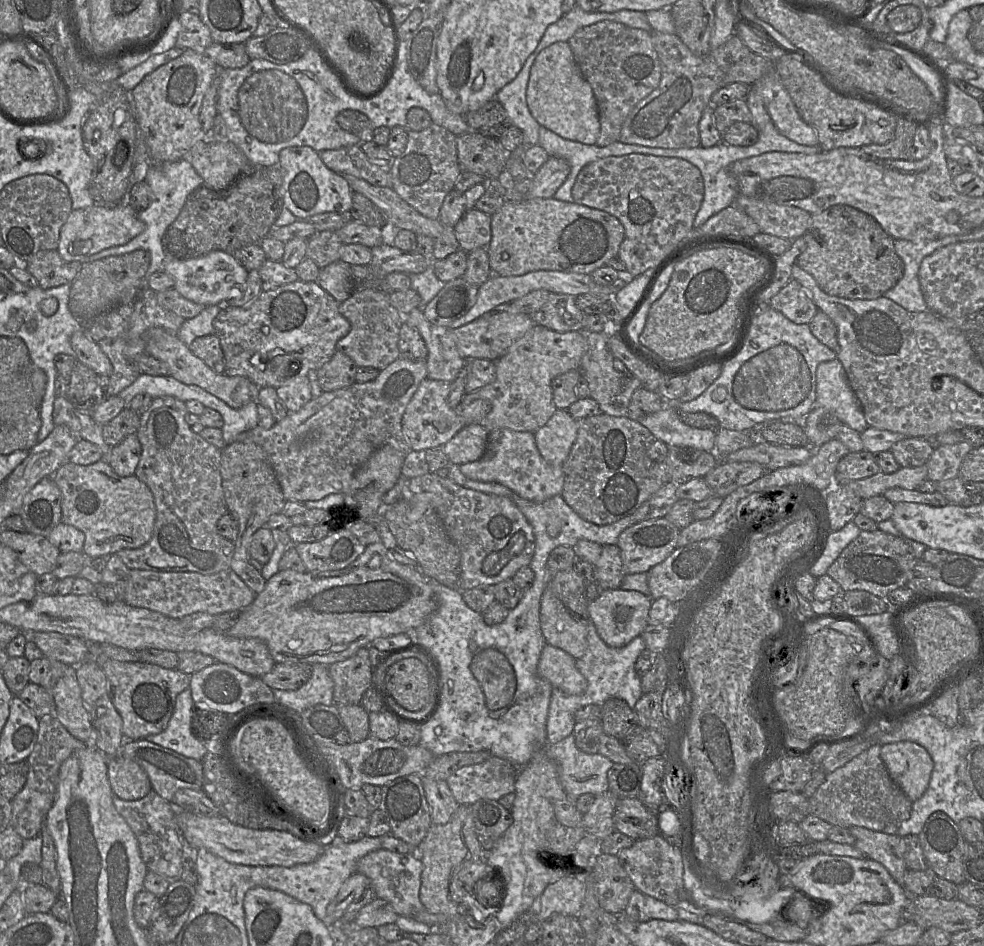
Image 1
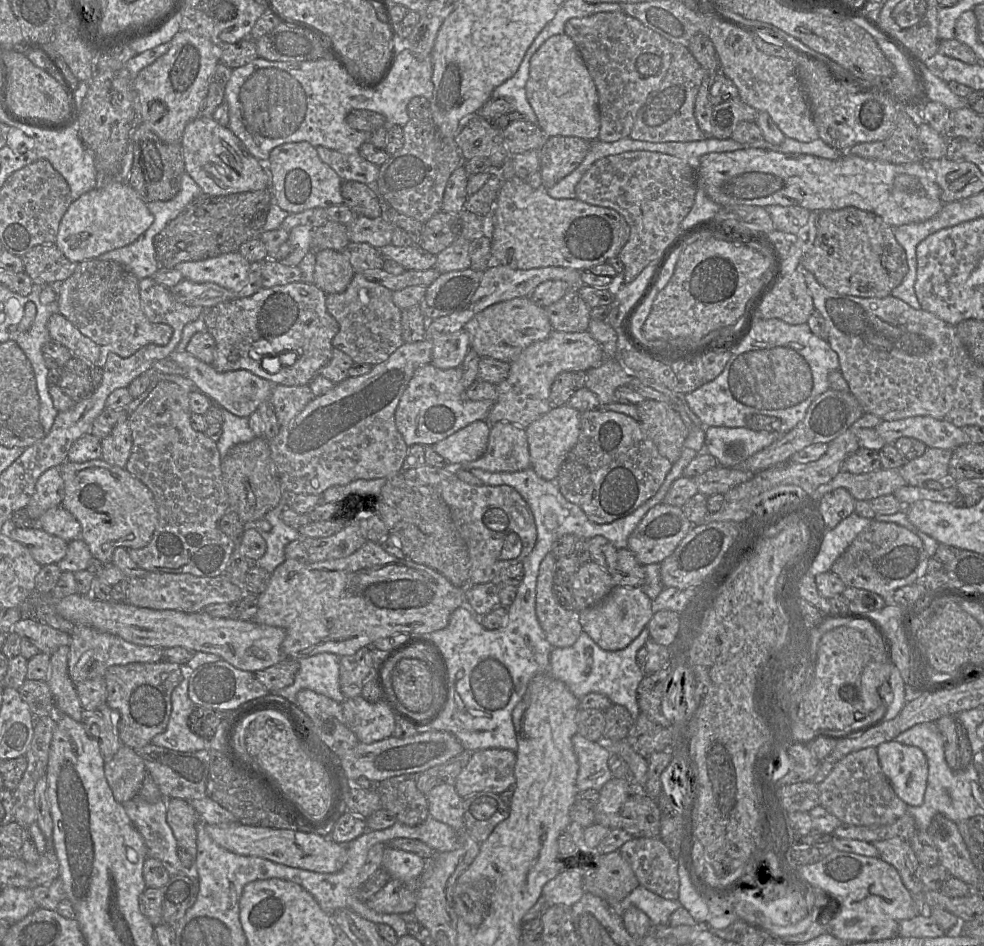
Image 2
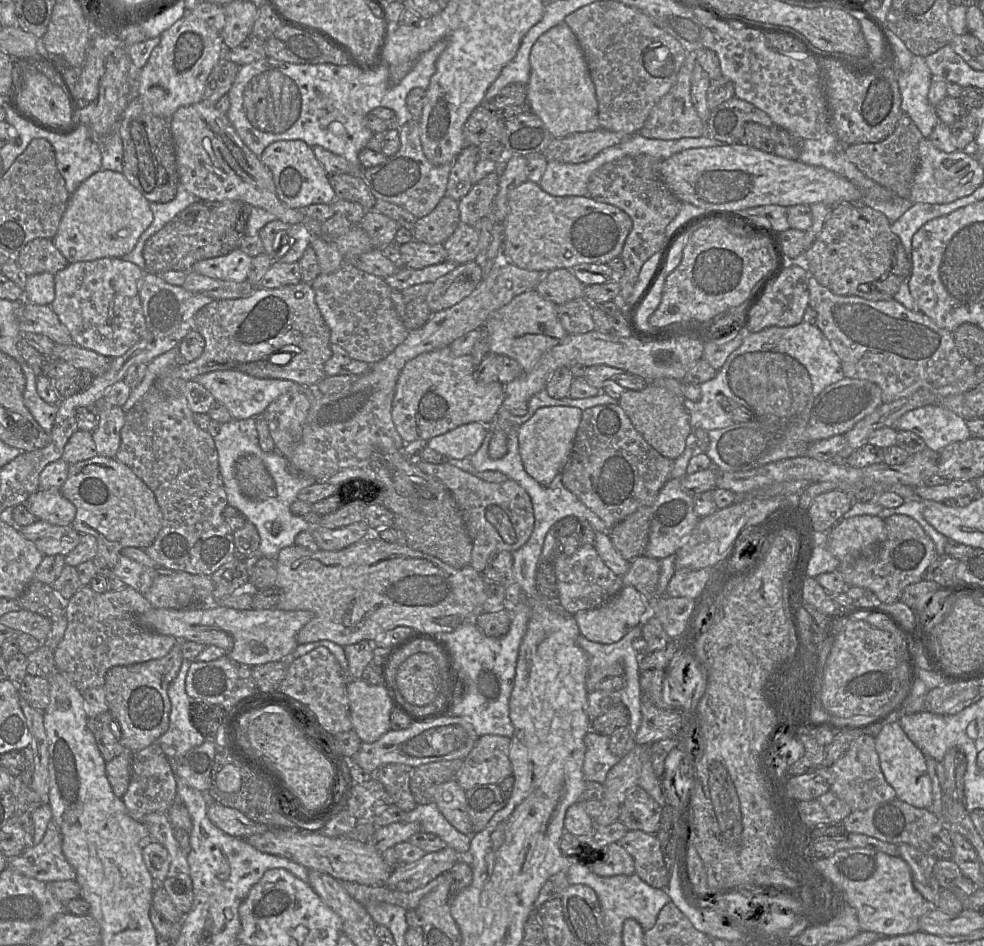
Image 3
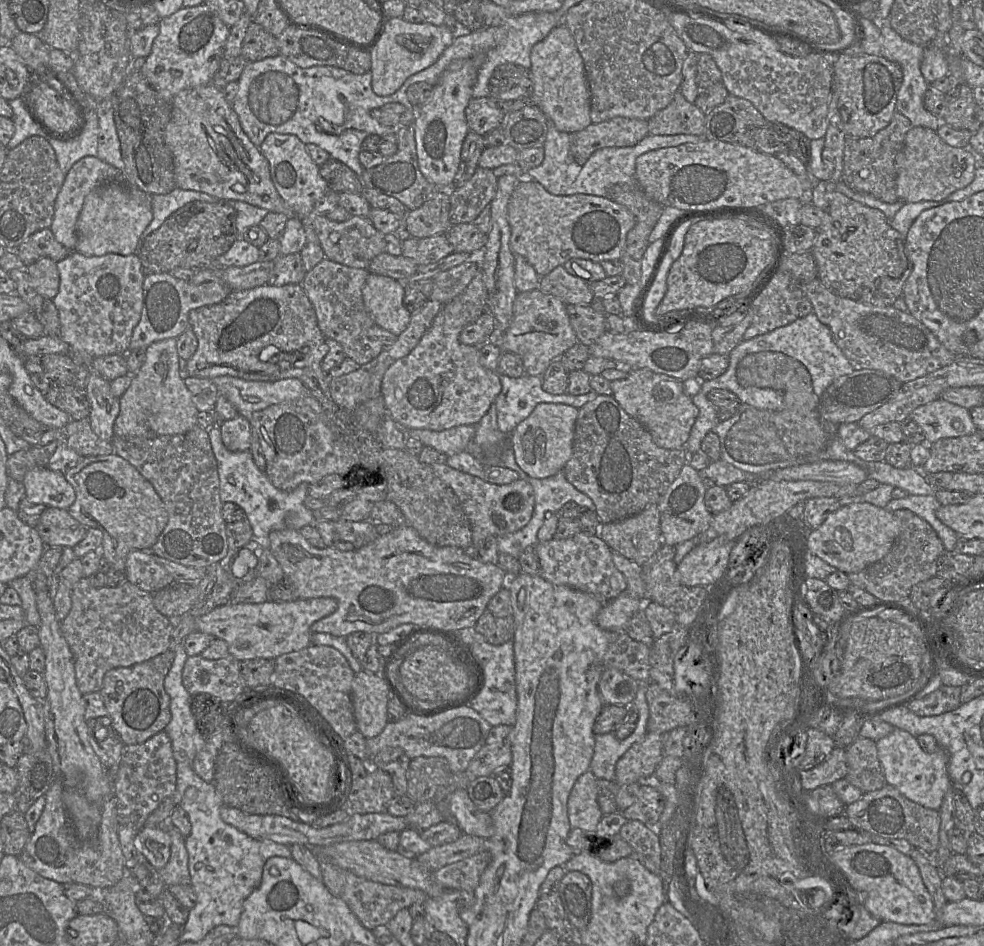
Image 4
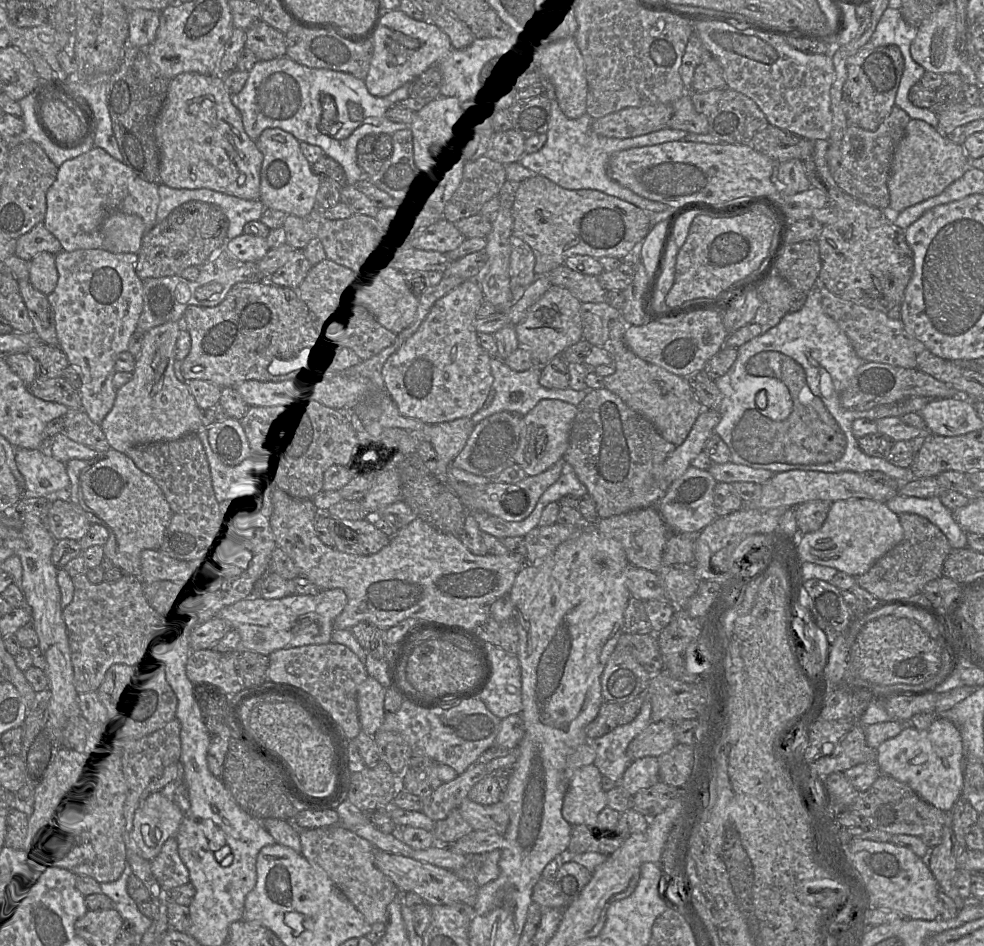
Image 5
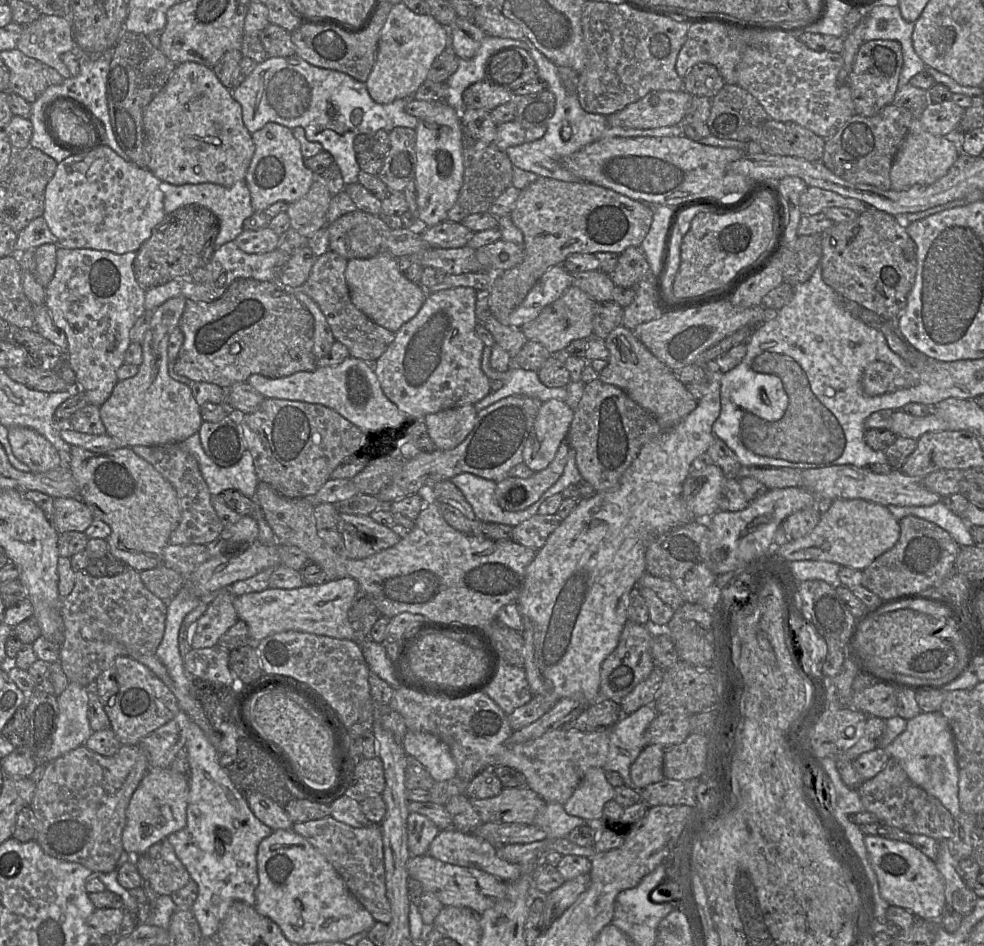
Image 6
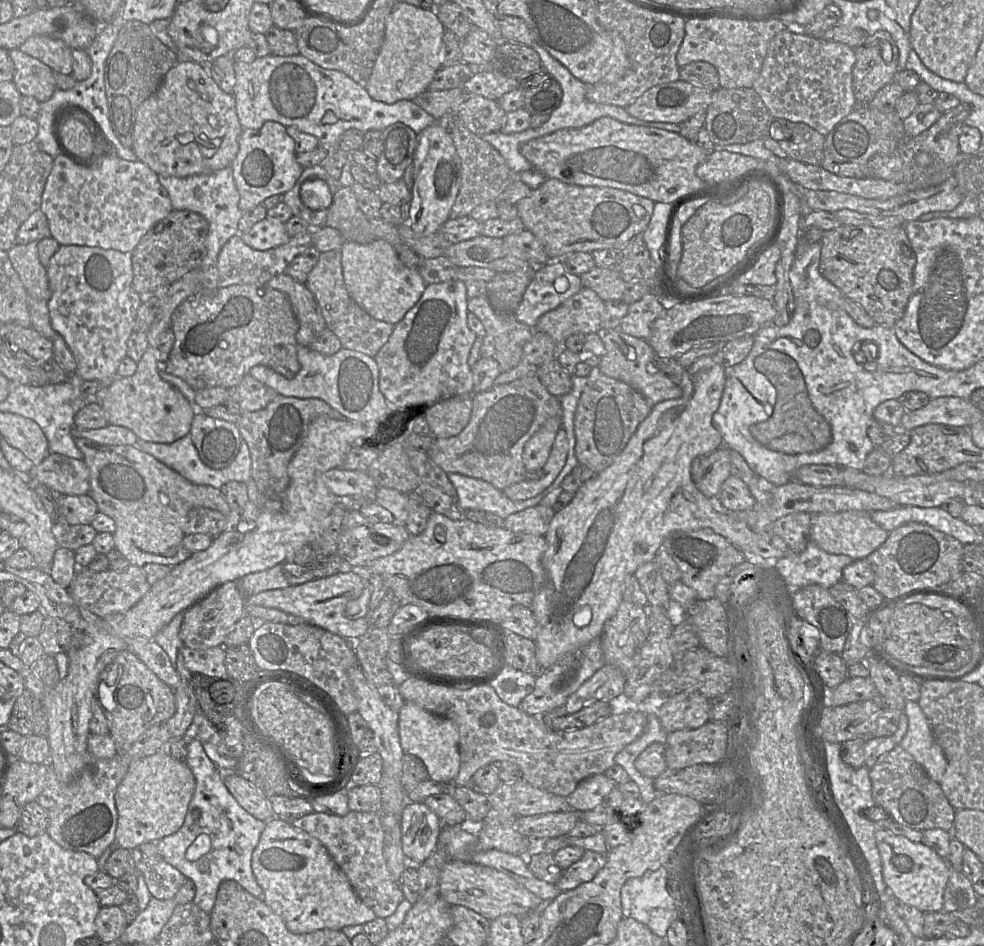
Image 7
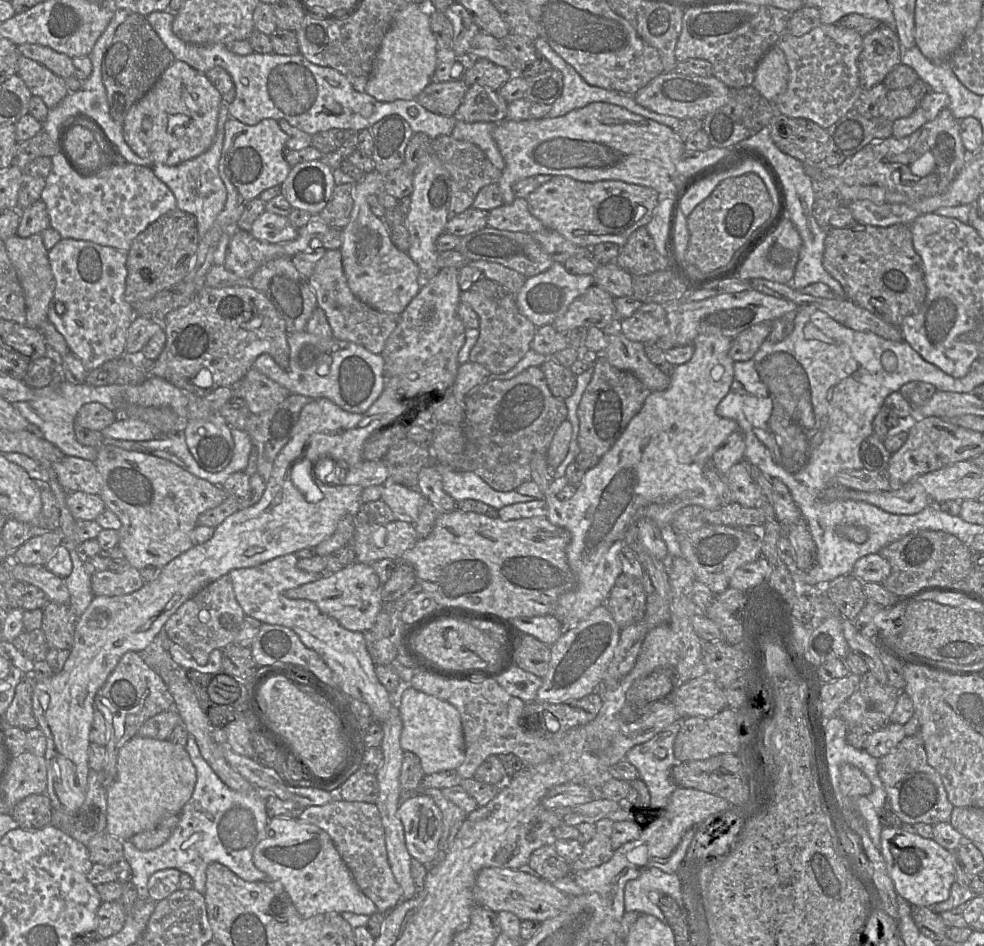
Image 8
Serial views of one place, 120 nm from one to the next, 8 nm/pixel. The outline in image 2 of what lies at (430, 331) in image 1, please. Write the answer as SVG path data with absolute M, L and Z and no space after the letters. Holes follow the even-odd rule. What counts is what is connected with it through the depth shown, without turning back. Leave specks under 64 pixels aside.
M464 331L439 333L432 338L433 351L431 364L439 369L461 367L469 349L470 340Z

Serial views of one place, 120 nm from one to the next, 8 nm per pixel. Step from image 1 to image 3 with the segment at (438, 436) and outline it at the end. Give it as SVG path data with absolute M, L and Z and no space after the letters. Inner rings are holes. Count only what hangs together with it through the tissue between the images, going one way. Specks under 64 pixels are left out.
M449 346L424 352L408 361L398 377L392 403L392 420L405 443L415 440L428 441L461 425L479 422L488 425L493 422L505 398L505 387L499 381L482 384L475 380L476 366L471 354L455 357Z

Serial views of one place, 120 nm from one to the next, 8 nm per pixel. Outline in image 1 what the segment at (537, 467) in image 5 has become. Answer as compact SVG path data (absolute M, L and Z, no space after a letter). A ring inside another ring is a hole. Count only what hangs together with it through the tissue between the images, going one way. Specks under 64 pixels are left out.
M557 409L535 433L536 446L549 464L561 466L568 458L578 434L578 421L568 410Z

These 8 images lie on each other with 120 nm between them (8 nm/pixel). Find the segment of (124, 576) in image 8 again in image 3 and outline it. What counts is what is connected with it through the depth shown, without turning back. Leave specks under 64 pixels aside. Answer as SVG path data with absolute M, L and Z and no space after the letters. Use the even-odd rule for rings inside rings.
M82 586L65 602L67 628L54 651L55 670L81 692L103 687L107 672L115 666L128 666L165 657L179 641L139 624L139 616L154 608L147 598L132 587L104 593Z

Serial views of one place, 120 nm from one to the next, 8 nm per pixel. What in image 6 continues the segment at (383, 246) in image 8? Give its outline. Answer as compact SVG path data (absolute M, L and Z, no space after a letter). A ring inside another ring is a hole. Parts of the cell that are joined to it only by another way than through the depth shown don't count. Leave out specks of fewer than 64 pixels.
M389 253L368 259L350 259L345 277L353 304L374 323L393 333L418 313L426 298L426 289L408 280L398 269L398 260Z

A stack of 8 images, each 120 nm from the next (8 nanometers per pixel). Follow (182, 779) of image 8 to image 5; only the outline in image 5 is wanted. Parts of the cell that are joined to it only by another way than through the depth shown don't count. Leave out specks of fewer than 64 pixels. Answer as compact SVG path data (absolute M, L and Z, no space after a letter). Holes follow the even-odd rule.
M160 791L151 794L135 812L127 848L146 860L153 860L164 843L176 835L184 817L168 793Z

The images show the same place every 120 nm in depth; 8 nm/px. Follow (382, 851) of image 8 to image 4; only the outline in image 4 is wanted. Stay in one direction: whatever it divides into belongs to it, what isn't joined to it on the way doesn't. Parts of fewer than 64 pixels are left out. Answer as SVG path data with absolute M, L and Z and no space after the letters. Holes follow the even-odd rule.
M328 857L318 858L322 881L329 891L342 899L359 921L369 930L379 925L387 925L403 908L408 909L415 903L424 904L428 896L419 889L382 884L361 878L333 863Z

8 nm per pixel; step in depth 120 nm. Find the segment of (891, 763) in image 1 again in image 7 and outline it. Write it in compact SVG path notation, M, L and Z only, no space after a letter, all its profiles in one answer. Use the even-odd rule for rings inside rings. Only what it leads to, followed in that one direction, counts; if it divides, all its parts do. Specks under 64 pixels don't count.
M907 700L904 713L909 723L899 745L925 769L928 775L940 783L947 767L945 754L936 742L930 724L918 702Z

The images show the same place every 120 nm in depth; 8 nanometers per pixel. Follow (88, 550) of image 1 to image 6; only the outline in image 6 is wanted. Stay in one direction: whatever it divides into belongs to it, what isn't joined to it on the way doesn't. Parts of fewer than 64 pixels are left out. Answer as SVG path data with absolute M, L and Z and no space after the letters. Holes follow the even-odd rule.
M73 446L71 447L68 459L65 459L65 461L67 461L67 464L72 472L74 480L78 486L78 497L90 507L95 519L100 519L104 521L111 528L111 534L107 539L109 544L109 551L117 559L123 561L129 567L137 570L138 572L153 569L157 566L163 565L163 551L165 547L169 544L171 533L178 527L181 521L179 500L177 497L176 490L171 485L171 483L168 480L166 480L150 463L148 463L146 460L135 454L131 447L123 447L104 452L93 452L79 446Z

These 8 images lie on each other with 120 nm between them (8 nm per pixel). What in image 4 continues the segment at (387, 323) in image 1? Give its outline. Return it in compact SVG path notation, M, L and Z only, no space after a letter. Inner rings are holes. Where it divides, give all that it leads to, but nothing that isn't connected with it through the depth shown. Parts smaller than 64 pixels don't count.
M325 258L306 273L302 282L302 287L314 307L318 327L324 336L337 341L346 357L360 366L375 359L398 338L376 324L365 307L362 288L369 275L368 269L352 268Z

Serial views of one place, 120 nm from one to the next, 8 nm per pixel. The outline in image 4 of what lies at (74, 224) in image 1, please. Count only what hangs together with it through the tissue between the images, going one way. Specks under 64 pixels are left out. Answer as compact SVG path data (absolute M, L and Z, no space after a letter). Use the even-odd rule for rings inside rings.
M126 182L103 183L84 199L76 222L74 251L93 258L135 255L139 239L151 220L151 195Z

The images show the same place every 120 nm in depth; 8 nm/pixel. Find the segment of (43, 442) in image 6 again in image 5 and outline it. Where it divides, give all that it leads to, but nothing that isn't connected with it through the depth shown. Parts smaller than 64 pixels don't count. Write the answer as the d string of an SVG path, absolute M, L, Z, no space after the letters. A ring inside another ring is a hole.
M15 448L15 461L25 480L23 497L68 498L70 479L65 463L43 449Z

